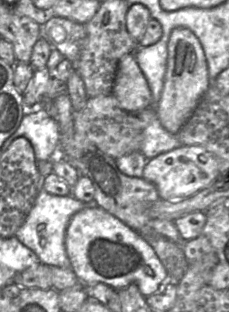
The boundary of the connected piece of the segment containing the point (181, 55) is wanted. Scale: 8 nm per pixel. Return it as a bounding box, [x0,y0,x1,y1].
[156,27,211,134]

